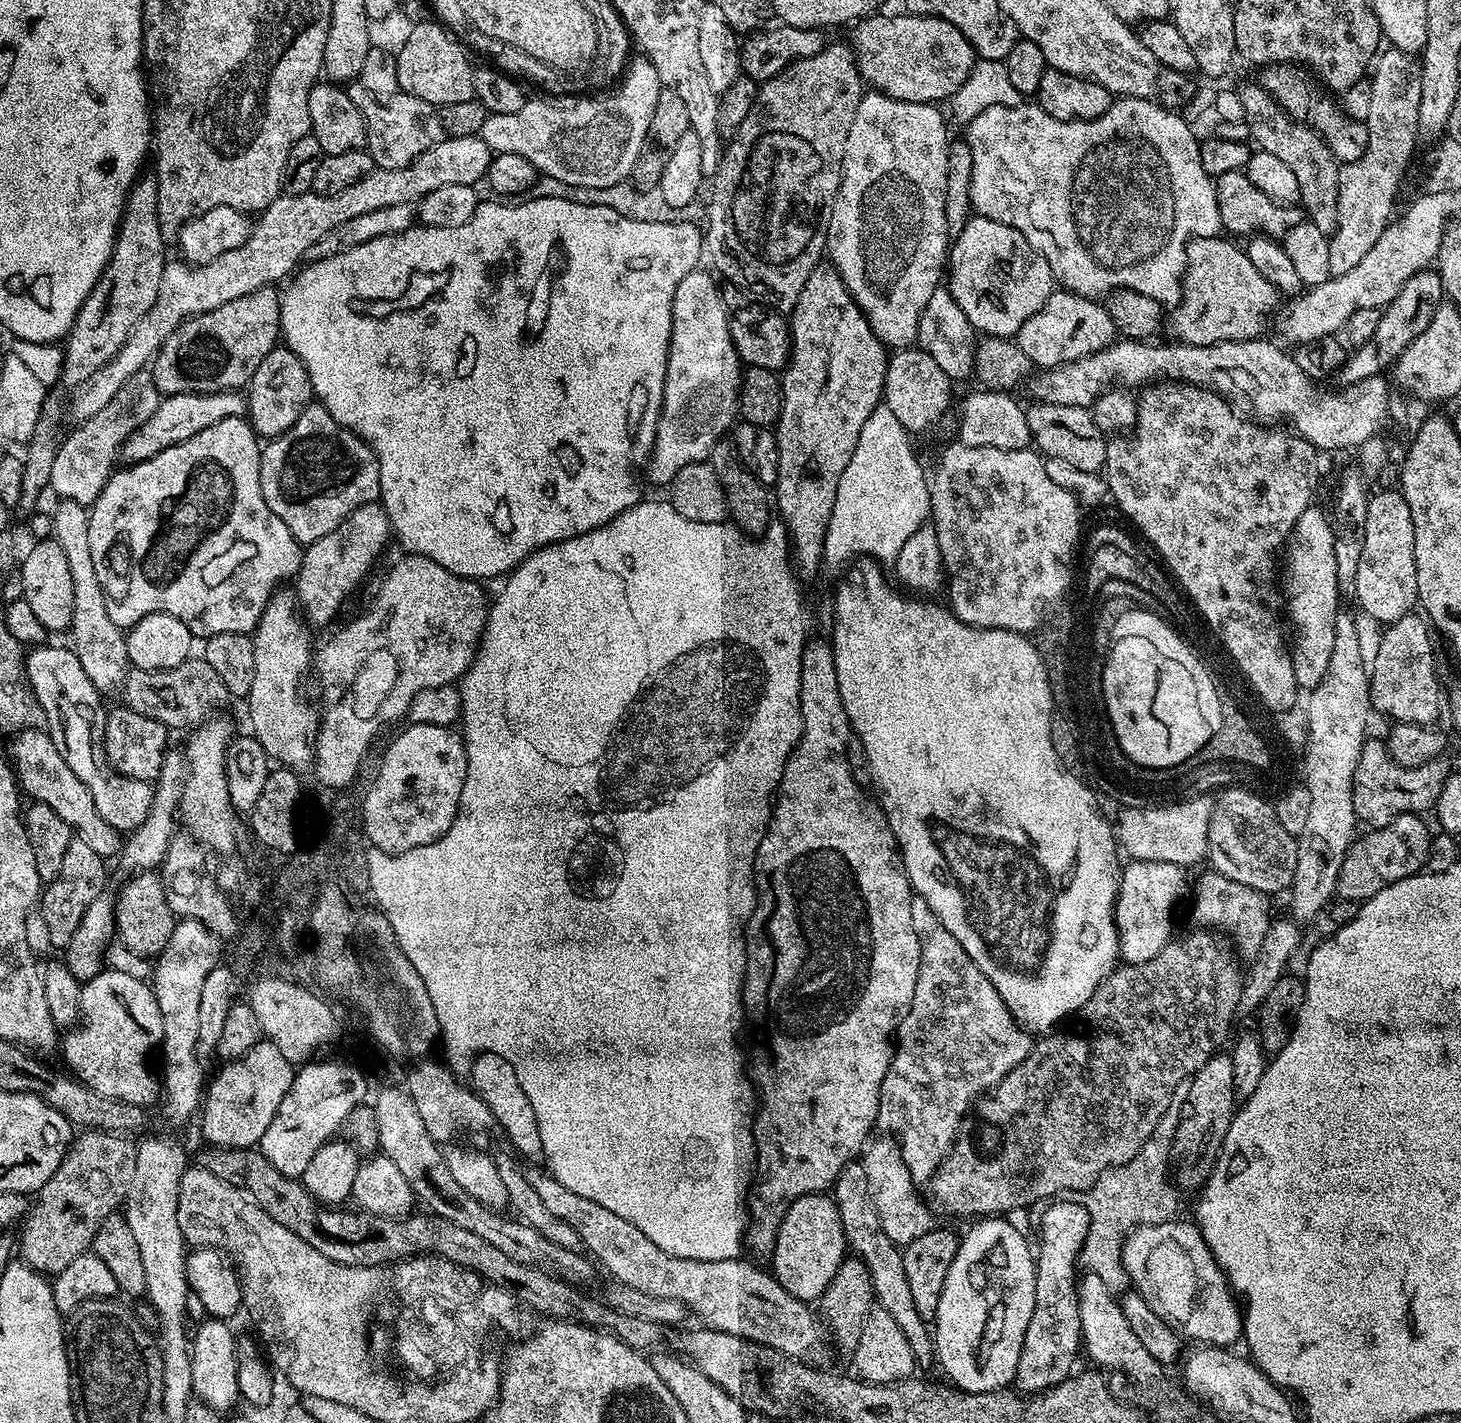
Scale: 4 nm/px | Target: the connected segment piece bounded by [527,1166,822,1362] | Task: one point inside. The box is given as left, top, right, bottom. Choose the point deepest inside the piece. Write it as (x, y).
(731, 1296)

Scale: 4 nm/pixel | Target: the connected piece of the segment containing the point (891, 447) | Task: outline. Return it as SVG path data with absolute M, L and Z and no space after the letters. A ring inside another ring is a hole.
M880 403L874 410L874 414L870 414L870 418L866 418L866 422L862 426L862 434L858 434L858 446L854 450L854 454L850 458L850 466L846 466L846 470L842 474L842 482L838 482L838 494L834 498L834 514L830 518L830 526L826 530L826 538L824 539L824 564L827 567L843 569L845 566L851 565L857 558L867 557L869 554L871 559L877 562L895 561L896 556L902 550L902 546L906 546L906 538L910 538L910 534L914 534L914 530L918 530L929 519L932 511L932 503L930 502L930 480L924 476L924 468L920 465L920 460L916 457L916 452L912 449L913 437L902 426L902 422L898 422L898 418L894 418L894 414L890 410L890 406Z

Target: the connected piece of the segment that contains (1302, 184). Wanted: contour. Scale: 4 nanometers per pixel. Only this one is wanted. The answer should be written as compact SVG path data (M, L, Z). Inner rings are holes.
M1252 82L1239 89L1242 98L1244 121L1250 126L1250 137L1256 140L1255 147L1266 154L1274 154L1298 178L1300 204L1307 223L1329 234L1338 226L1338 174L1341 163L1336 159L1323 136L1307 123L1293 120L1272 95L1259 83Z

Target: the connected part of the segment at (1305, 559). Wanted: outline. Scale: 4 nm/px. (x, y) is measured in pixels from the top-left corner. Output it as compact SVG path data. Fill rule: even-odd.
M1309 506L1298 518L1296 525L1292 527L1292 535L1286 541L1286 556L1288 552L1288 596L1286 592L1286 616L1292 619L1296 627L1296 641L1290 644L1294 674L1297 685L1301 689L1311 690L1323 681L1330 664L1330 656L1333 654L1335 638L1335 616L1341 611L1342 597L1338 582L1338 565L1335 562L1335 530L1329 513L1323 512L1317 506Z

